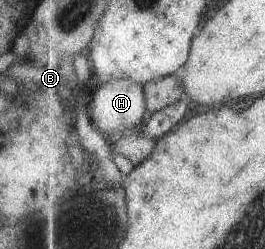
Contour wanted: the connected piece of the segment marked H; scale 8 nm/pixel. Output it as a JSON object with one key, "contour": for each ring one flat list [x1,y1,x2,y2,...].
{"contour":[[121,79,101,84,100,88,93,98,93,126,111,134,143,122,148,110,144,85]]}

